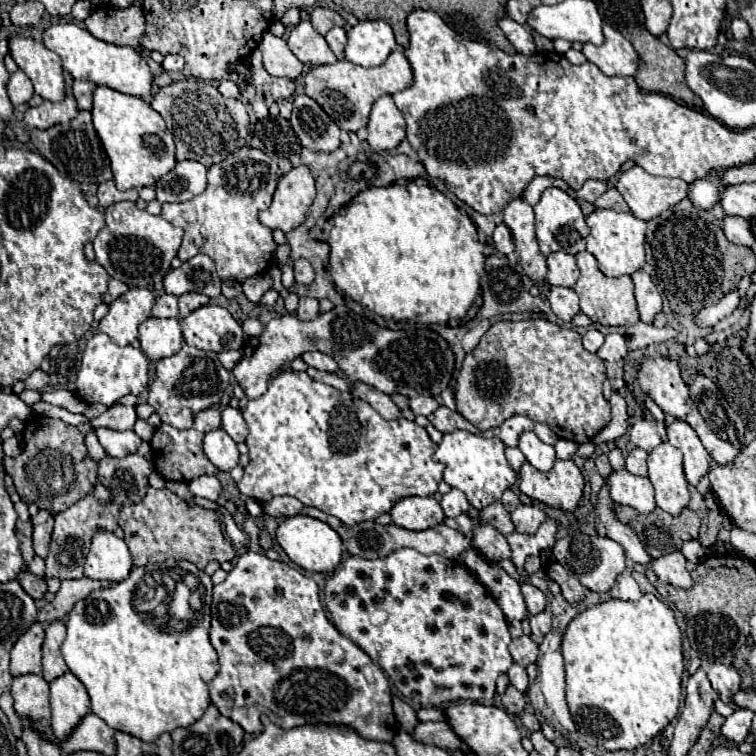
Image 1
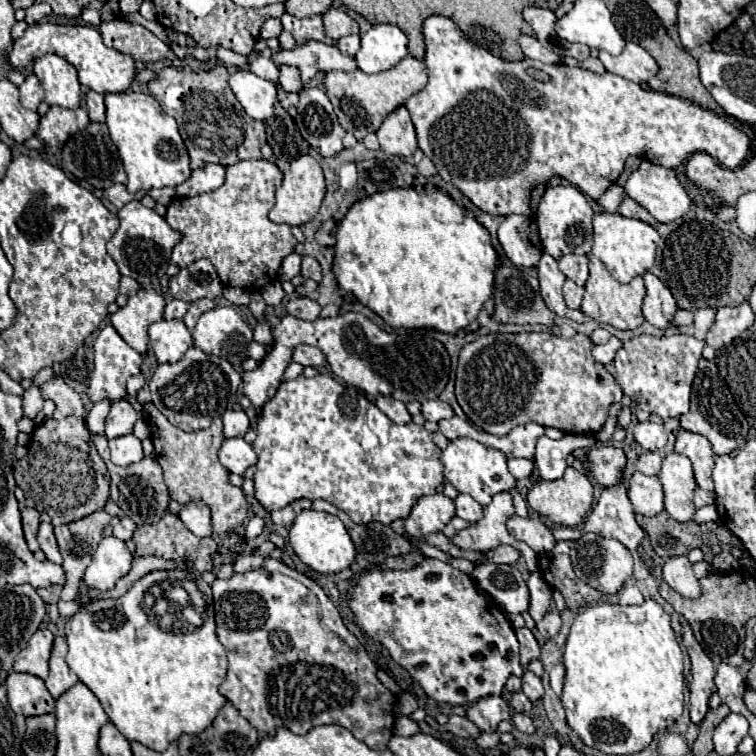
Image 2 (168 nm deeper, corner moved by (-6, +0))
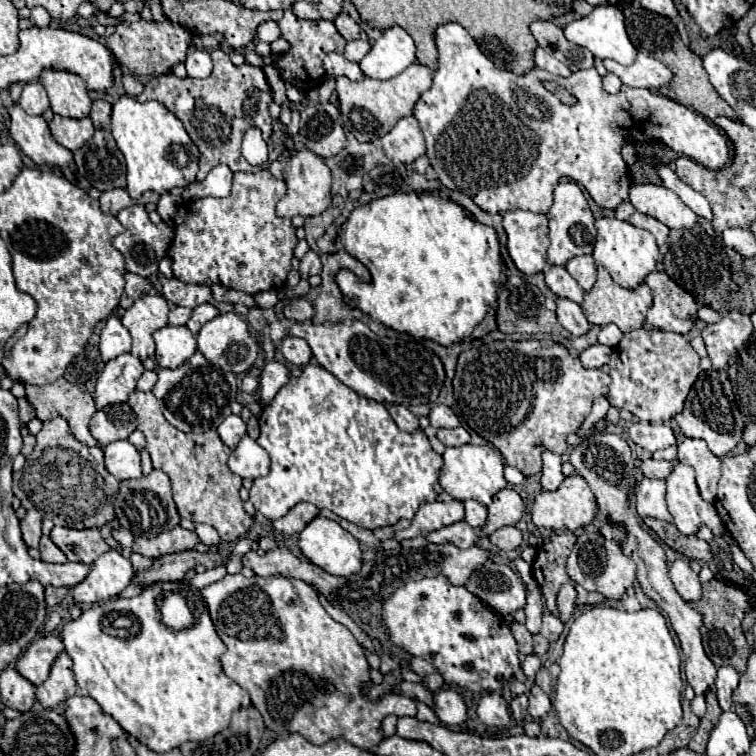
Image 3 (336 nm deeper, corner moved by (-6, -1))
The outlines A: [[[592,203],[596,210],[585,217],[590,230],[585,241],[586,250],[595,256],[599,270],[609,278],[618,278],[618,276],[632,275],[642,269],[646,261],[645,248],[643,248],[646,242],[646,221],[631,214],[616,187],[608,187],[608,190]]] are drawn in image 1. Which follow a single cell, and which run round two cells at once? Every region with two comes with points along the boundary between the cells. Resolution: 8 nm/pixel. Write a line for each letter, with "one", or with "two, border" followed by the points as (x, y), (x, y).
A: two, border (596, 209), (611, 208), (616, 211), (629, 212)

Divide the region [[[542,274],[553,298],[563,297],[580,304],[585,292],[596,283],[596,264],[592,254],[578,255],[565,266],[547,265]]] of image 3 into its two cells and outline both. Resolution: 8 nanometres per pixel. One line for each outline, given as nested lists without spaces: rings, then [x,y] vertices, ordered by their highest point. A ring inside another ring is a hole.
[[[592,254],[573,257],[564,267],[584,291],[589,291],[596,283],[596,264]]]
[[[547,265],[542,274],[553,298],[563,297],[578,304],[583,301],[586,291],[569,275],[564,266]]]

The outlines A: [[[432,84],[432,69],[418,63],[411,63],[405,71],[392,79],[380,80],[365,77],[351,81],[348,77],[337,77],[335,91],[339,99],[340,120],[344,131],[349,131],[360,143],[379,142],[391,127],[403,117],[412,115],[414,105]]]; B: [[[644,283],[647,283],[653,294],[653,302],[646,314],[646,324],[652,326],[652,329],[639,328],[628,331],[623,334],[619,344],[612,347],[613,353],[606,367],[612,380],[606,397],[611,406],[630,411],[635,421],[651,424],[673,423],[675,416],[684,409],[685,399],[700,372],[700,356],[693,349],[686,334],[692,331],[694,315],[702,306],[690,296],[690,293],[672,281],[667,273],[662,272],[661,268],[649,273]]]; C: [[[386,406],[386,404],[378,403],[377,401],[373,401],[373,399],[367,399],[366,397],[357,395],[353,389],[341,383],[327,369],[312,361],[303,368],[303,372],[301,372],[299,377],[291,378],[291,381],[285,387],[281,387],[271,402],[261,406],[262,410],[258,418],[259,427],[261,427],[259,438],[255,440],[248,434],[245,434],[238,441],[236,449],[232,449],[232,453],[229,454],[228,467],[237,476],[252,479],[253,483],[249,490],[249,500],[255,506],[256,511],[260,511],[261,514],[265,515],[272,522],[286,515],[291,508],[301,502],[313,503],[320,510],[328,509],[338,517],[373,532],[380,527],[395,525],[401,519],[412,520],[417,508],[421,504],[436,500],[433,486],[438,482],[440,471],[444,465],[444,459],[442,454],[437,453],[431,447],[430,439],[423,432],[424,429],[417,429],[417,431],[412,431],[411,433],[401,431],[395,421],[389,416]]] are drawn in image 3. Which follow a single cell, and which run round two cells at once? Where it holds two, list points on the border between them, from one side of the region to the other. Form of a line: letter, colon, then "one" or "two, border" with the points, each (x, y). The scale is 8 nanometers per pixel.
A: one
B: two, border (652, 328), (661, 328), (685, 335)
C: two, border (256, 440), (269, 457), (269, 467), (264, 475), (257, 476), (252, 480)

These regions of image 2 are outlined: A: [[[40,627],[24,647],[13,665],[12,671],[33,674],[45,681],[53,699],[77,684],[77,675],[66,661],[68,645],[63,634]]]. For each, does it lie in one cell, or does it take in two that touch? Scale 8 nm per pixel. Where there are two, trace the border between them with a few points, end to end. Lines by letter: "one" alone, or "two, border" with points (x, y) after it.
A: two, border (56, 634), (48, 660), (48, 673), (43, 680)

